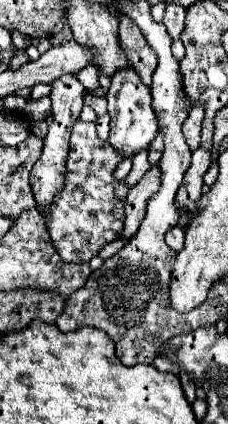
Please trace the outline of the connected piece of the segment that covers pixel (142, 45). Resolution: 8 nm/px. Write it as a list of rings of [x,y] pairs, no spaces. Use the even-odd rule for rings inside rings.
[[[130,17],[120,19],[120,47],[132,61],[136,73],[142,77],[144,85],[152,85],[152,73],[156,69],[158,57],[146,43],[142,31]]]

